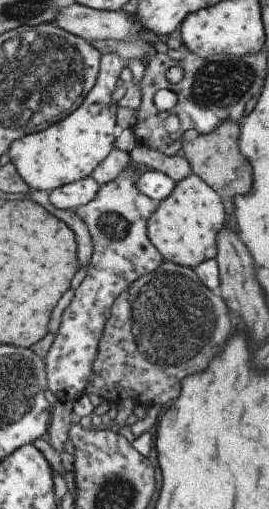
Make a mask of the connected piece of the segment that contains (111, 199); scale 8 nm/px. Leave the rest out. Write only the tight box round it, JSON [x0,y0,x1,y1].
[44,161,165,402]

